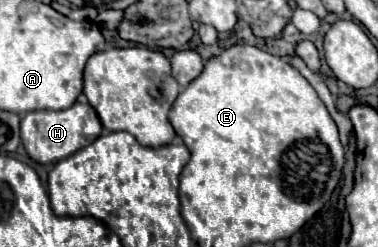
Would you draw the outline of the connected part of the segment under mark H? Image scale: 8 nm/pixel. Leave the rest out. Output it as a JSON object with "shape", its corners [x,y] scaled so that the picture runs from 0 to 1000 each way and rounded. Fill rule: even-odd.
{"shape":[[[201,413],[180,445],[95,445],[58,478],[58,583],[74,632],[106,664],[153,656],[201,607],[243,583],[270,543],[270,494],[238,421]]]}

